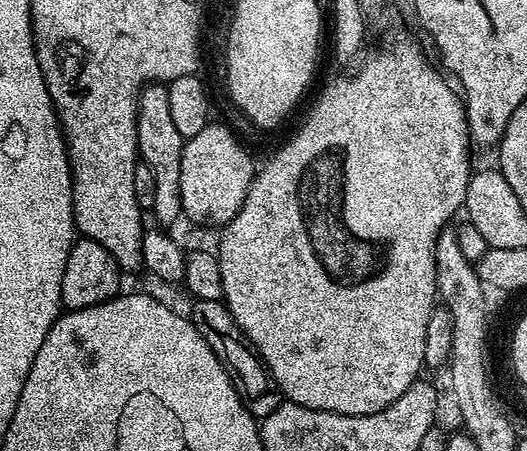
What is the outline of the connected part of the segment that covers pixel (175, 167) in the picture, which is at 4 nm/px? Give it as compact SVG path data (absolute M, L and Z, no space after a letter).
M163 83L146 84L140 91L138 114L136 116L136 150L139 159L154 173L155 197L151 215L156 215L157 225L172 224L181 219L182 190L180 175L182 174L182 150L186 137L178 134L170 115L170 94Z

